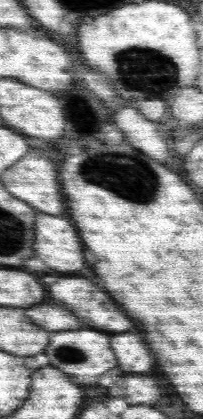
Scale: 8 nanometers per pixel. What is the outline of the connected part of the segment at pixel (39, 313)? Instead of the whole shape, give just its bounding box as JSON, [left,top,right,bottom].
[25,305,81,331]

